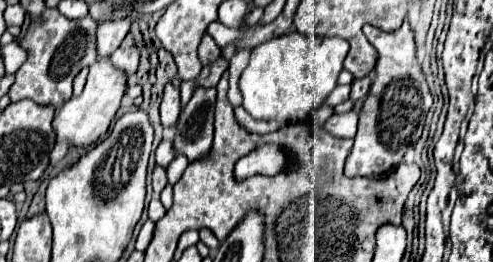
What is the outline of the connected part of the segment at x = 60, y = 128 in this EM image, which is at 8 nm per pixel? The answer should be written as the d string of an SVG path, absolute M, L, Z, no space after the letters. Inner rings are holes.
M99 59L97 63L93 63L83 93L79 97L71 97L61 109L55 111L53 129L57 133L57 141L67 141L71 149L83 149L93 145L101 135L105 135L121 105L121 97L125 95L125 81L125 75L109 61Z

